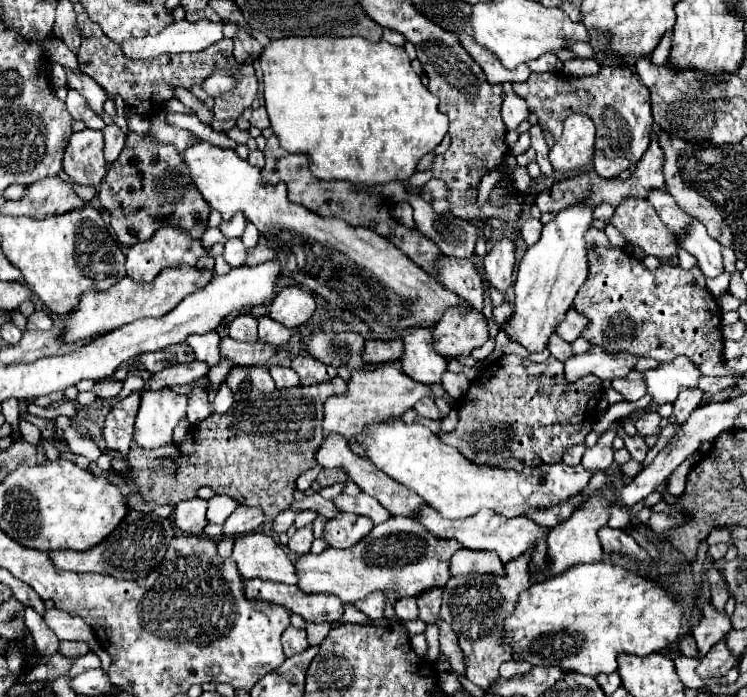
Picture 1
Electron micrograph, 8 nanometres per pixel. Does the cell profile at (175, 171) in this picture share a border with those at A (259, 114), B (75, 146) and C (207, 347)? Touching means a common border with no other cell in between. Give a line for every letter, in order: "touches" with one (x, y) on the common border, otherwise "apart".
A: apart
B: touches (103, 177)
C: apart

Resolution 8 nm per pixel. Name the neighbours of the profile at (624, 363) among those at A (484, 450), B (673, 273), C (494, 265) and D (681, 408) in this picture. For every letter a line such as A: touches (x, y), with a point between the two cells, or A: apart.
A: touches (578, 378)
B: touches (615, 351)
C: apart
D: apart

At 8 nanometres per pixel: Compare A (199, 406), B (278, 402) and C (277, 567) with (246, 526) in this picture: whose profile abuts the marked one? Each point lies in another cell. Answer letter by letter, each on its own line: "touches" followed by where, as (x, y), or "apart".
A: apart
B: touches (255, 506)
C: touches (244, 533)

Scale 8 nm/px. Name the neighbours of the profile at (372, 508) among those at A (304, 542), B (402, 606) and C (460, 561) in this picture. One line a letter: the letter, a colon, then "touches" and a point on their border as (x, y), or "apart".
A: apart
B: apart
C: apart

